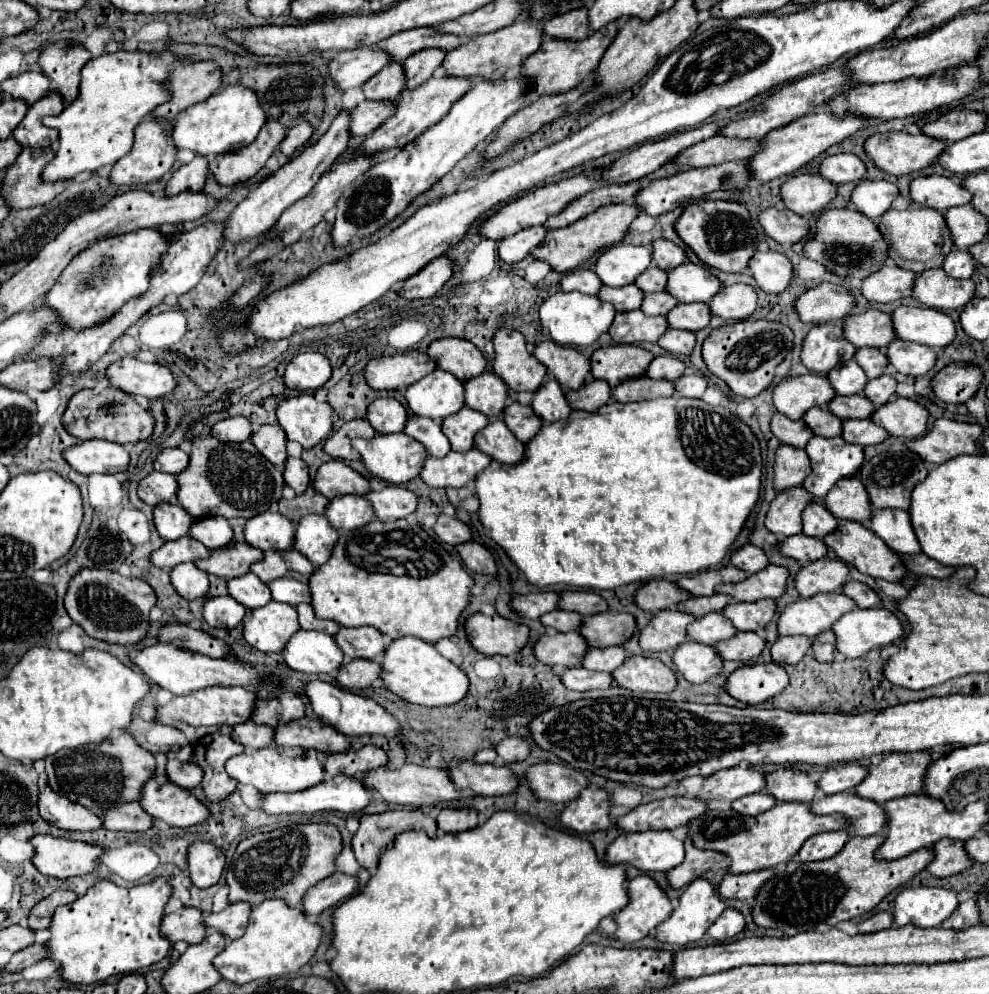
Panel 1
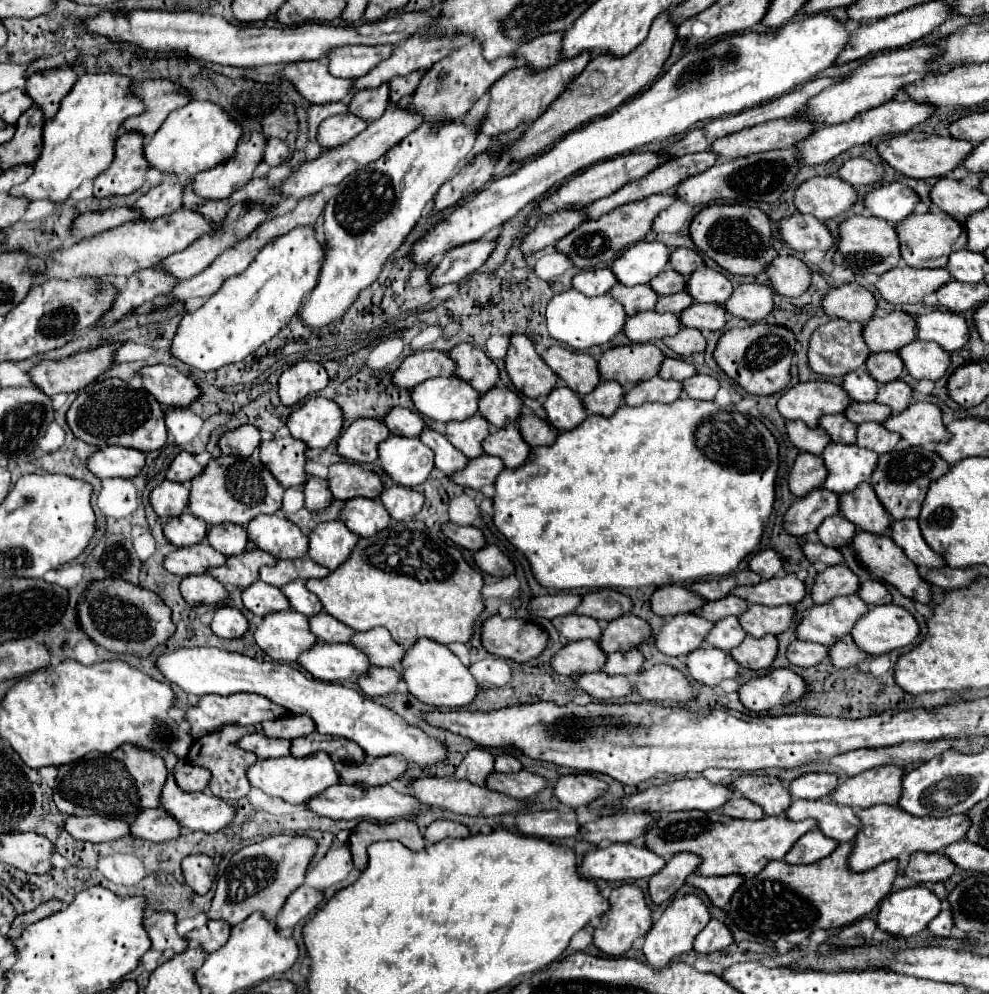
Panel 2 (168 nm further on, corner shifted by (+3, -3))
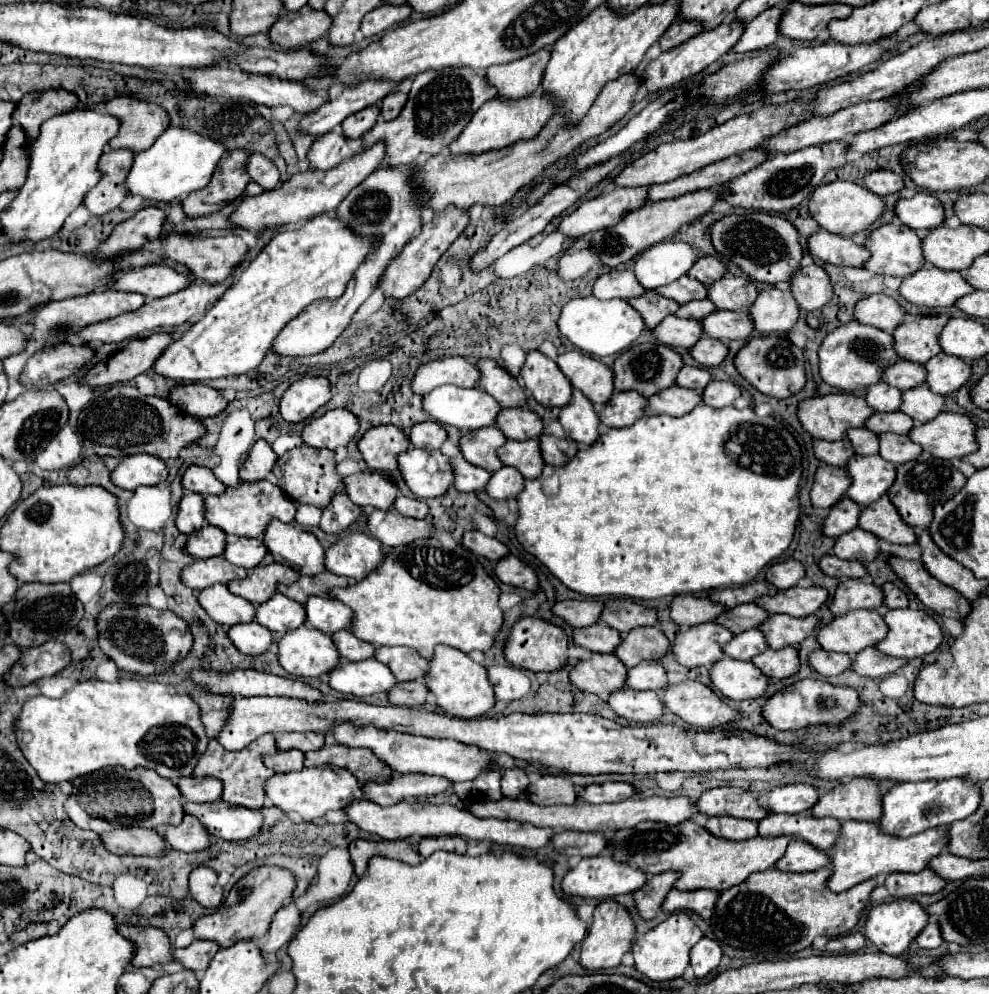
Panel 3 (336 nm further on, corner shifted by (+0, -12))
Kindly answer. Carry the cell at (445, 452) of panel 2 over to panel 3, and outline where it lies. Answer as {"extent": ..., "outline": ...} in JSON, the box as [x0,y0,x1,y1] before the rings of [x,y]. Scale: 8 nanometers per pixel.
{"extent":[450,456,492,492],"outline":[[[462,456],[450,458],[450,464],[454,470],[454,488],[460,492],[482,492],[488,478],[492,476],[484,468],[466,462]]]}

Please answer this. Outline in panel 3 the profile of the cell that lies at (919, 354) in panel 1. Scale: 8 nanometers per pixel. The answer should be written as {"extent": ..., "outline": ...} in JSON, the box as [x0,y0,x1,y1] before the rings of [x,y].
{"extent":[924,352,970,396],"outline":[[[944,352],[924,362],[924,368],[926,368],[928,388],[942,396],[956,392],[970,378],[970,364],[966,364],[962,358],[948,356]]]}

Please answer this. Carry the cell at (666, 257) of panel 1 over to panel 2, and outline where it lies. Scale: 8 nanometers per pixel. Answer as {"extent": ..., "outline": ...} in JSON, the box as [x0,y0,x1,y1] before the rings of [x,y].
{"extent":[671,249,703,277],"outline":[[[677,249],[671,255],[671,265],[677,273],[683,273],[689,277],[697,267],[703,265],[703,257],[695,249]]]}

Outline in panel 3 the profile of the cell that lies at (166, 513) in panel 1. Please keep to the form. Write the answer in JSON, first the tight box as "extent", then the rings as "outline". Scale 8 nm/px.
{"extent":[186,524,226,558],"outline":[[[204,524],[200,530],[188,534],[186,550],[194,558],[212,558],[220,556],[226,546],[226,534],[220,528]]]}

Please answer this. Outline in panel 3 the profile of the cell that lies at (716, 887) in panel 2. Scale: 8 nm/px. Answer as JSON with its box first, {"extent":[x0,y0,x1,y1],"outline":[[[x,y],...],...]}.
{"extent":[662,888,720,920],"outline":[[[674,888],[674,890],[668,892],[662,910],[664,912],[692,910],[692,912],[700,914],[702,918],[710,920],[712,914],[714,914],[718,898],[720,898],[718,890],[708,890],[708,888],[702,888],[702,890],[678,890],[678,888]]]}

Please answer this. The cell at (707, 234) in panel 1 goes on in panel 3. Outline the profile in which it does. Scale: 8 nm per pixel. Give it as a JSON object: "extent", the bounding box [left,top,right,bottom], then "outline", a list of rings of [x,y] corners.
{"extent":[710,212,802,284],"outline":[[[766,212],[724,216],[710,226],[710,238],[720,258],[736,264],[752,280],[776,284],[790,280],[790,276],[800,268],[802,246],[798,244],[798,232],[782,216]]]}

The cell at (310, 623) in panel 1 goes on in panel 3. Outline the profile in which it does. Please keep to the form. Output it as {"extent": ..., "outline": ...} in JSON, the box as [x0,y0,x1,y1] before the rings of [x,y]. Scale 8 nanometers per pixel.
{"extent":[332,630,374,660],"outline":[[[340,630],[340,632],[334,632],[332,634],[332,640],[338,648],[338,654],[346,660],[366,660],[374,654],[374,646],[368,644],[368,642],[362,642],[358,640],[356,636],[350,634],[350,630]]]}

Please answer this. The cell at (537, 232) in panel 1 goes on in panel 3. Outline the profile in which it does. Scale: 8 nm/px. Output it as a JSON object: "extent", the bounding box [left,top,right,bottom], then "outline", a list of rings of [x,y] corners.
{"extent":[558,190,646,238],"outline":[[[612,190],[610,194],[584,200],[572,214],[564,216],[558,232],[566,238],[582,238],[596,230],[616,226],[624,214],[644,204],[646,190]]]}

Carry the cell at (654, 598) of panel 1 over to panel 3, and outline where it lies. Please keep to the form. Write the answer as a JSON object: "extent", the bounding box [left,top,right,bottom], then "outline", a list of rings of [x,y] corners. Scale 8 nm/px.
{"extent":[670,594,726,626],"outline":[[[680,594],[672,600],[670,606],[670,618],[678,624],[678,626],[694,626],[694,624],[702,624],[702,622],[710,622],[716,620],[720,612],[724,612],[726,608],[710,602],[708,598],[698,598],[692,594]]]}

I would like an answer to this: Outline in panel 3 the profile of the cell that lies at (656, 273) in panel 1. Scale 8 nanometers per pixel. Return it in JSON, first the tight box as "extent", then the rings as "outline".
{"extent":[656,276,706,304],"outline":[[[680,276],[676,282],[672,282],[668,286],[660,286],[660,290],[656,290],[656,292],[660,292],[664,298],[676,300],[678,304],[706,298],[706,286],[688,276]]]}

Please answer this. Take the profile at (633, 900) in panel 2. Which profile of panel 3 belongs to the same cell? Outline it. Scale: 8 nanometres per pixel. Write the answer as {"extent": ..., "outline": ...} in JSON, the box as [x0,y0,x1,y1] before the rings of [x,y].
{"extent":[580,900,636,970],"outline":[[[602,900],[594,910],[594,920],[588,930],[586,940],[582,942],[580,964],[590,970],[600,968],[616,968],[622,962],[622,956],[632,950],[632,942],[636,936],[636,924],[628,912],[628,908],[616,900]]]}

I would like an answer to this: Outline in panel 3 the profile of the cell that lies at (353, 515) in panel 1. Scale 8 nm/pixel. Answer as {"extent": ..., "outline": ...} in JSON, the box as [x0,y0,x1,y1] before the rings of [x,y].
{"extent":[366,508,432,546],"outline":[[[394,508],[374,510],[366,514],[366,530],[384,546],[400,546],[414,542],[416,538],[428,538],[432,526],[426,520],[414,520],[400,516]]]}

